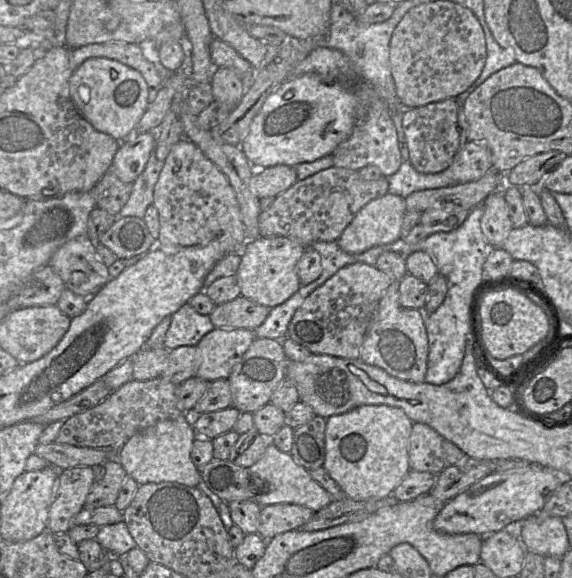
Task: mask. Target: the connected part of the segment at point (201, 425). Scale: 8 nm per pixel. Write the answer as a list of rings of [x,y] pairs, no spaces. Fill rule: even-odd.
[[[235,407],[202,413],[192,417],[196,438],[214,438],[234,429],[241,411]]]

